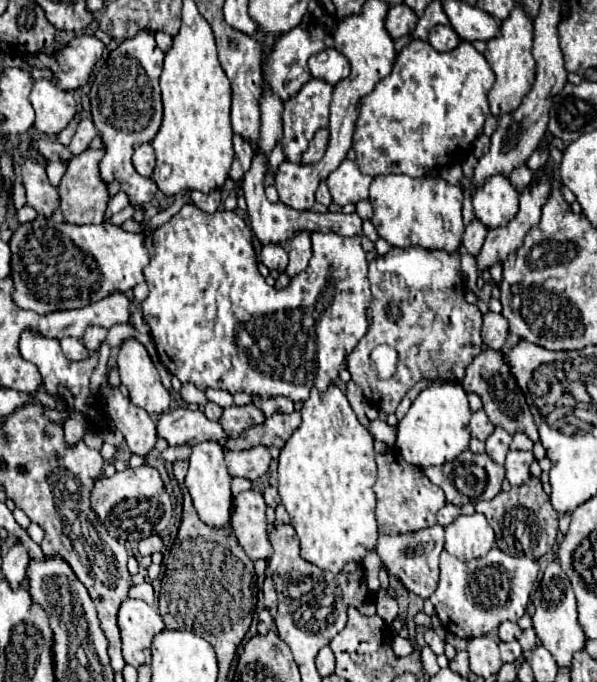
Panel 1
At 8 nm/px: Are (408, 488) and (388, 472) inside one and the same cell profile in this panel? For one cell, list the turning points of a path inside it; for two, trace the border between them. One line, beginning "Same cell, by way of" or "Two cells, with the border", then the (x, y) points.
Same cell, by way of (393, 485)

